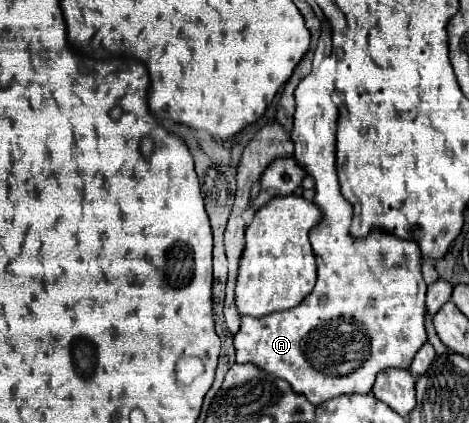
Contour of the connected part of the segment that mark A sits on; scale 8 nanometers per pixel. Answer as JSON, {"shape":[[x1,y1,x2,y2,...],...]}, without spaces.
{"shape":[[327,21,321,23,321,37,319,37,319,43,317,43,317,49,315,49,315,59,313,59,313,71,297,85,295,89,295,103,297,103,297,109,295,109,295,123,293,123,293,131,291,131,291,139,295,143,295,159,299,165,303,165,307,169,307,173,315,179,315,205,319,205,319,209,323,211,323,221,311,229,309,233,309,239,311,239,311,245,313,245,313,253,315,253,315,259,317,259,317,285,315,289,305,297,305,301,295,307,295,309,289,309,289,311,283,311,283,313,271,313,267,317,241,317,241,329,235,333,235,351,237,351,237,363,255,363,259,369,279,377,279,379,285,379,291,383,291,387,297,391,297,393,303,393,313,405,321,405,323,401,327,399,333,399,337,395,351,395,351,393,371,393,371,387,375,383,375,377,377,373,385,371,385,369,391,369,391,367,397,367,397,369,409,369,411,367,411,361,417,353,417,349,421,349,429,339,427,339,427,329,425,329,425,293,427,293,427,285,421,277,421,255,419,255,419,247,415,241,403,241,399,237,393,237,389,233,379,233,379,231,373,231,369,233,369,237,365,239,355,239,349,235,349,225,351,225,351,205,347,205,345,197,341,197,341,191,339,191,339,183,337,183,337,173,335,173,335,133,337,133,337,105,331,101,331,95,323,89,323,81,321,81,321,73,319,73,319,67,321,67,321,61,325,57,331,55,331,25]]}

